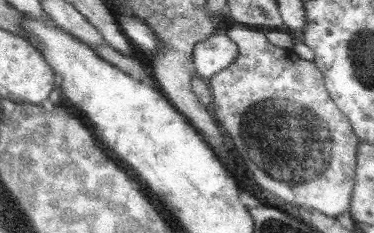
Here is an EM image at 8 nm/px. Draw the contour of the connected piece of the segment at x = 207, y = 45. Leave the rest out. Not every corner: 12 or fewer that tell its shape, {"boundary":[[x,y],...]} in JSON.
{"boundary":[[217,32],[193,48],[195,75],[224,70],[237,46]]}

